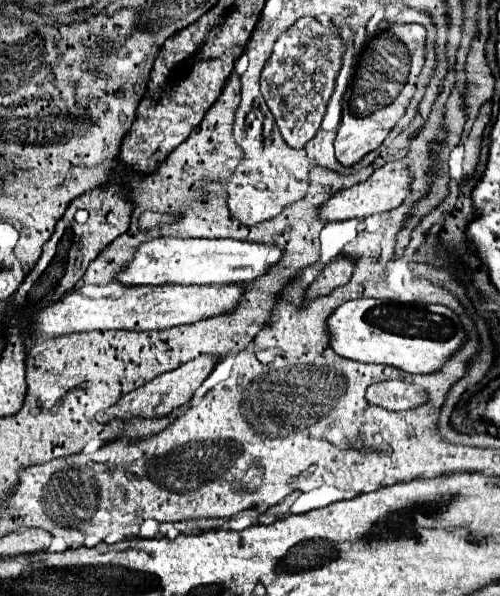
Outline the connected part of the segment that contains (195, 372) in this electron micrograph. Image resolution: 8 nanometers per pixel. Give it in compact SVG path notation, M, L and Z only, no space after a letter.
M198 356L198 358L182 364L180 368L158 376L156 380L144 384L142 388L138 388L138 390L134 390L134 392L130 392L126 396L122 396L122 400L116 406L112 406L110 410L100 412L98 414L98 422L108 422L114 416L120 416L120 418L124 418L124 416L164 416L172 408L176 408L176 406L188 402L188 398L192 398L192 394L200 388L200 384L214 370L216 362L218 360L214 360L214 356Z

